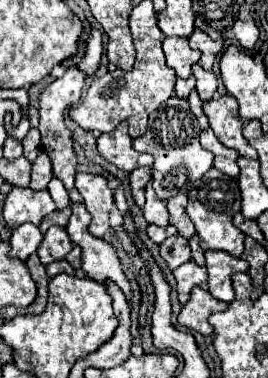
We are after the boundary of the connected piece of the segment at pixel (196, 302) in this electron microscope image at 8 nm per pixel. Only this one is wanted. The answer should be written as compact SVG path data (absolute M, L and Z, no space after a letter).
M195 287L191 291L191 299L183 305L177 321L179 325L193 329L201 335L213 335L213 327L209 325L209 315L227 309L227 303L215 299L207 289Z

